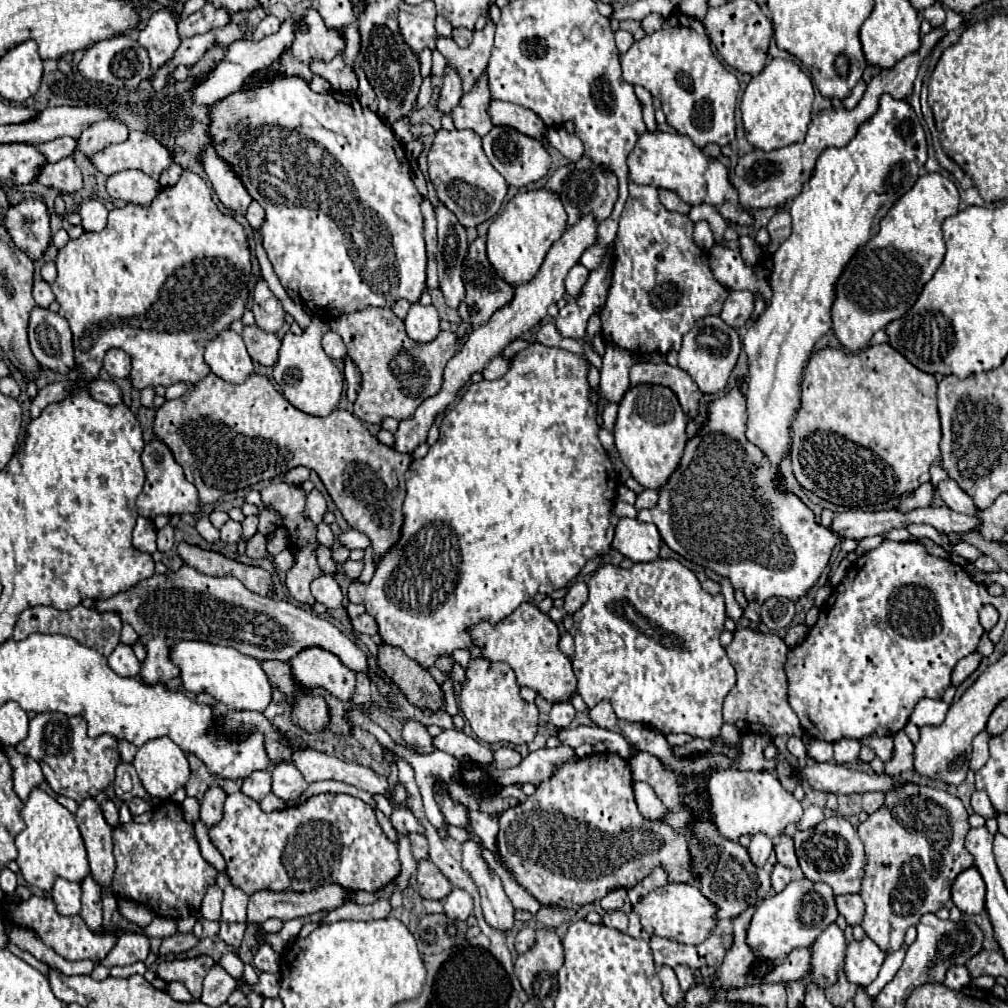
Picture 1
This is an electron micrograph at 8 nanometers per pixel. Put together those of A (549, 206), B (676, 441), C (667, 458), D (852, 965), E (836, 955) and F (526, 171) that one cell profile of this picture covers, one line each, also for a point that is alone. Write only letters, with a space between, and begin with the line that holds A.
A
B C
D
E
F

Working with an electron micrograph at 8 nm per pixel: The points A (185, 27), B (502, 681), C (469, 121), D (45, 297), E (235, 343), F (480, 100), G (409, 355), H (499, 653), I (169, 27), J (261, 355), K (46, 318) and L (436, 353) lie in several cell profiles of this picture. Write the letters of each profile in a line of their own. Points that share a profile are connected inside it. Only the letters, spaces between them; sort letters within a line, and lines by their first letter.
A
B
C F
D
E
G L
H
I
J
K

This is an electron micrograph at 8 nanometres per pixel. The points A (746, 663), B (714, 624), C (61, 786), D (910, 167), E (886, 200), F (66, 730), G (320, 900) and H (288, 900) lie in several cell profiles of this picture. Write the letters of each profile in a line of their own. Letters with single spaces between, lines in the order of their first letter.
A
B
C F
D E
G H

